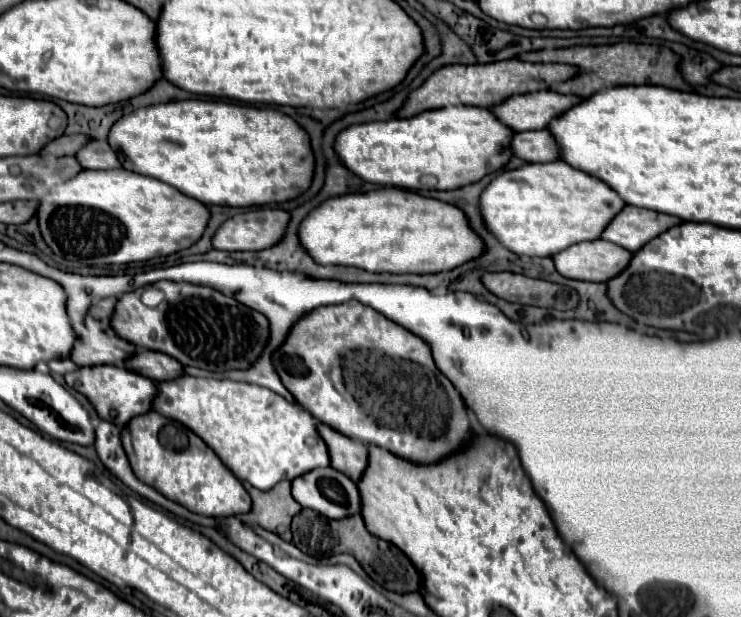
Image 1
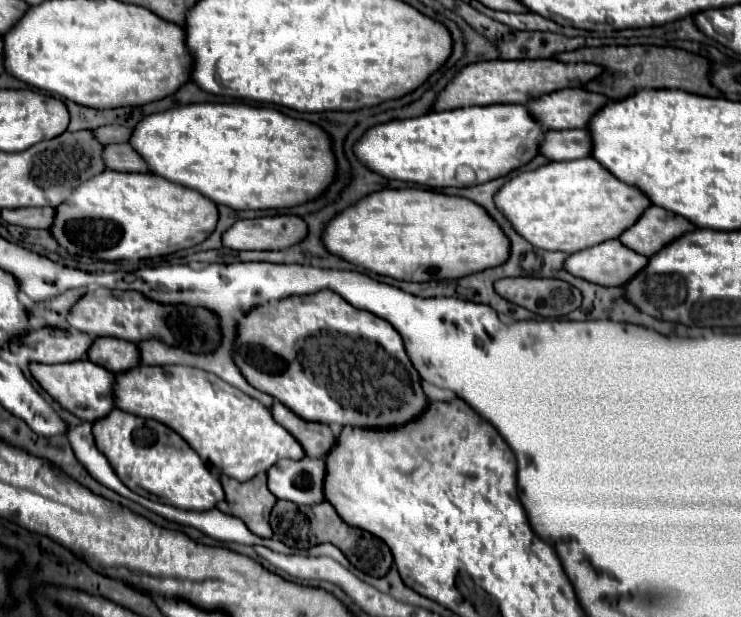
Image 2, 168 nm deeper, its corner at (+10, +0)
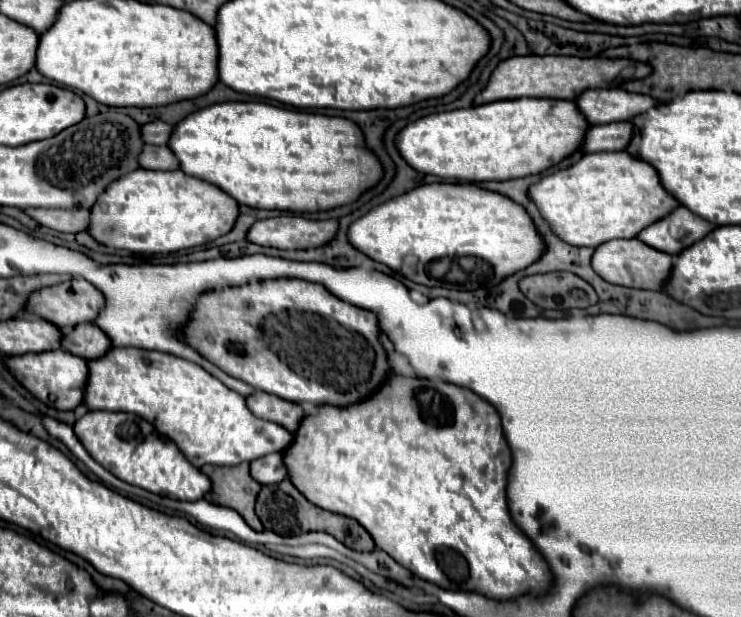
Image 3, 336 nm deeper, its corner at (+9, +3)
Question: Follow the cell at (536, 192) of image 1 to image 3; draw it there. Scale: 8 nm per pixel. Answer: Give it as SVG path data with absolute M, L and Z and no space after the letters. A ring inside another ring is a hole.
M626 151L584 153L572 167L550 173L532 185L530 197L550 221L554 233L578 247L598 247L612 239L634 239L642 229L680 207L664 189L658 171L648 161Z

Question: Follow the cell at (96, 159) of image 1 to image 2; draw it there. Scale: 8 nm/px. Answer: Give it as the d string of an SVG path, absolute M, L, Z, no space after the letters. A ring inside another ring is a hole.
M107 144L103 150L103 164L107 170L145 172L145 162L141 162L141 156L137 156L129 144Z

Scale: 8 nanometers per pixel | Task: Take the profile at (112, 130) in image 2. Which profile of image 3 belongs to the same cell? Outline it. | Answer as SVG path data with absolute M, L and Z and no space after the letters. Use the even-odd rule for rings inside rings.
M154 121L154 123L148 123L144 125L144 137L146 137L146 143L148 145L166 145L170 135L172 135L172 125L168 123L162 123L162 121Z

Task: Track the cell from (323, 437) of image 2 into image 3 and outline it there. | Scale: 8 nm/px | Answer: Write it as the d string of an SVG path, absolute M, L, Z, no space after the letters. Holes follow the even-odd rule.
M254 391L252 395L248 395L246 405L256 417L266 419L266 421L274 421L274 423L286 427L290 433L294 433L298 429L300 419L304 417L298 403L284 401L280 397L264 393L264 391Z

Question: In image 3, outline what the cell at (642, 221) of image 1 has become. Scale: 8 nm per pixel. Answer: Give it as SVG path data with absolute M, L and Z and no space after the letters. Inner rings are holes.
M680 207L666 215L664 219L656 221L654 225L646 227L638 235L638 239L664 253L680 253L686 247L694 245L694 241L704 239L716 227L718 227L716 223L698 217L686 207Z

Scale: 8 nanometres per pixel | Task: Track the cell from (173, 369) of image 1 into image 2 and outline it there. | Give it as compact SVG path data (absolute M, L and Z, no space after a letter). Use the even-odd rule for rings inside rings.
M95 338L93 350L87 356L91 362L107 368L109 372L127 372L131 368L141 366L141 352L137 344L129 344L127 340L113 338Z

